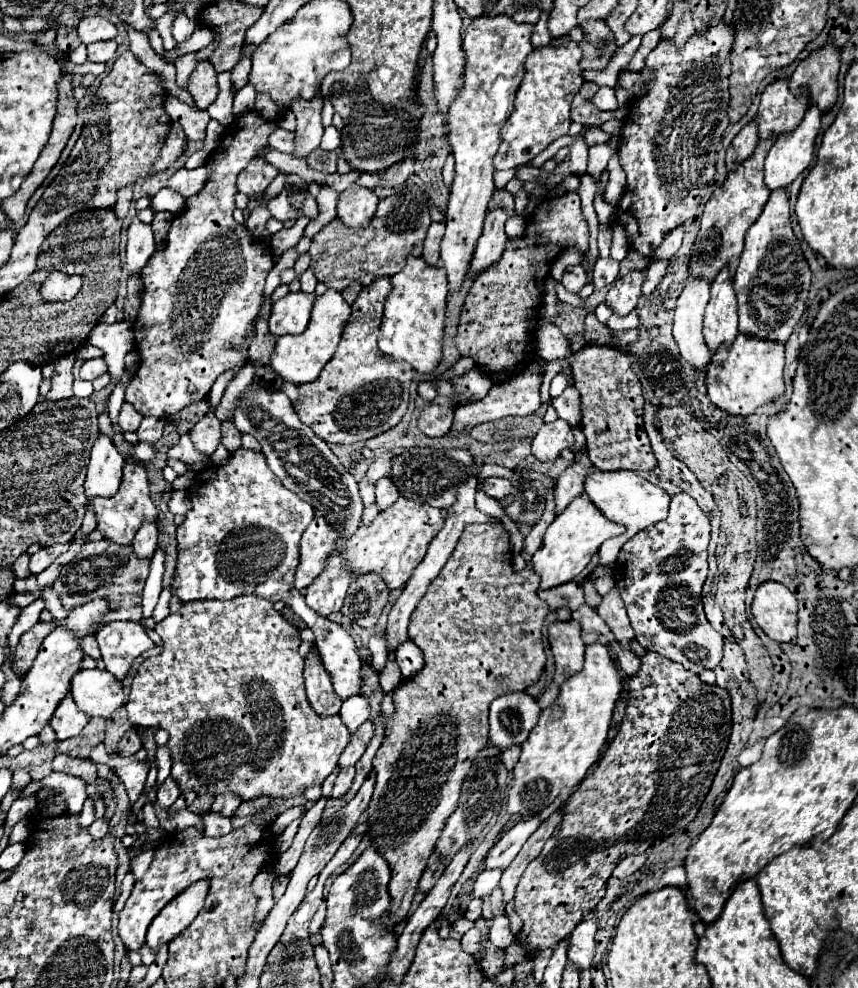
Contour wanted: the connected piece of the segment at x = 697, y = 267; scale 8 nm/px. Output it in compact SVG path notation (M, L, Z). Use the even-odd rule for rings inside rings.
M773 140L759 142L755 154L747 158L735 172L731 172L723 182L723 186L717 188L711 200L705 204L705 212L701 216L701 230L697 234L689 260L689 274L693 278L703 278L711 284L725 266L729 266L729 272L733 276L745 244L745 232L761 216L761 210L769 198L769 190L765 190L763 184L763 162L771 146Z

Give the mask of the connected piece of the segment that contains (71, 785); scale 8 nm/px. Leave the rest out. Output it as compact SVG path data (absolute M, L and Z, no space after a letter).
M53 772L51 776L47 776L45 780L41 782L29 782L23 790L21 796L29 794L29 792L37 792L39 788L51 788L51 790L57 790L57 794L61 794L65 800L67 800L67 810L73 812L73 814L81 814L83 810L83 804L87 800L87 794L85 794L85 782L81 778L75 778L75 776L67 776L67 774L61 774L61 772Z

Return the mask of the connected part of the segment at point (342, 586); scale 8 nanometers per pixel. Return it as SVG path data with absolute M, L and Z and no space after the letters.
M333 554L329 558L329 566L325 568L325 574L313 582L313 586L307 586L305 598L307 606L313 608L321 616L329 616L333 612L338 612L344 604L349 588L349 574L341 574L341 558Z

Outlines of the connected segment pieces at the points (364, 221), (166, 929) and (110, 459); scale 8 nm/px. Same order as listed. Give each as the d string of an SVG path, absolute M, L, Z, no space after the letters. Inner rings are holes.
M351 186L339 196L337 216L351 230L361 230L361 228L367 228L369 222L373 220L377 204L379 204L379 198L375 196L373 190Z
M195 882L189 890L185 890L185 894L181 894L181 898L173 898L173 902L157 914L147 930L147 946L153 952L157 952L163 944L173 942L185 928L189 928L203 908L207 888L207 882Z
M101 434L91 450L91 460L87 468L87 480L85 480L85 496L89 500L101 496L111 498L117 494L123 478L123 466L125 460L113 446L113 442Z

